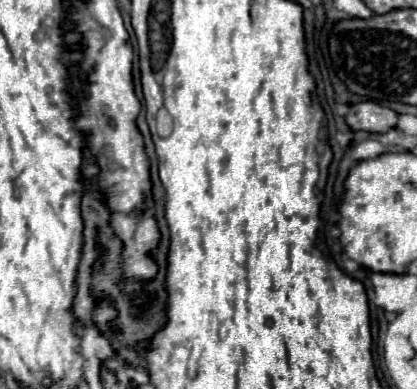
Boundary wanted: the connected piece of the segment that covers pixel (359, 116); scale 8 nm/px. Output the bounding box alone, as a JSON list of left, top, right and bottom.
[346,100,398,132]

